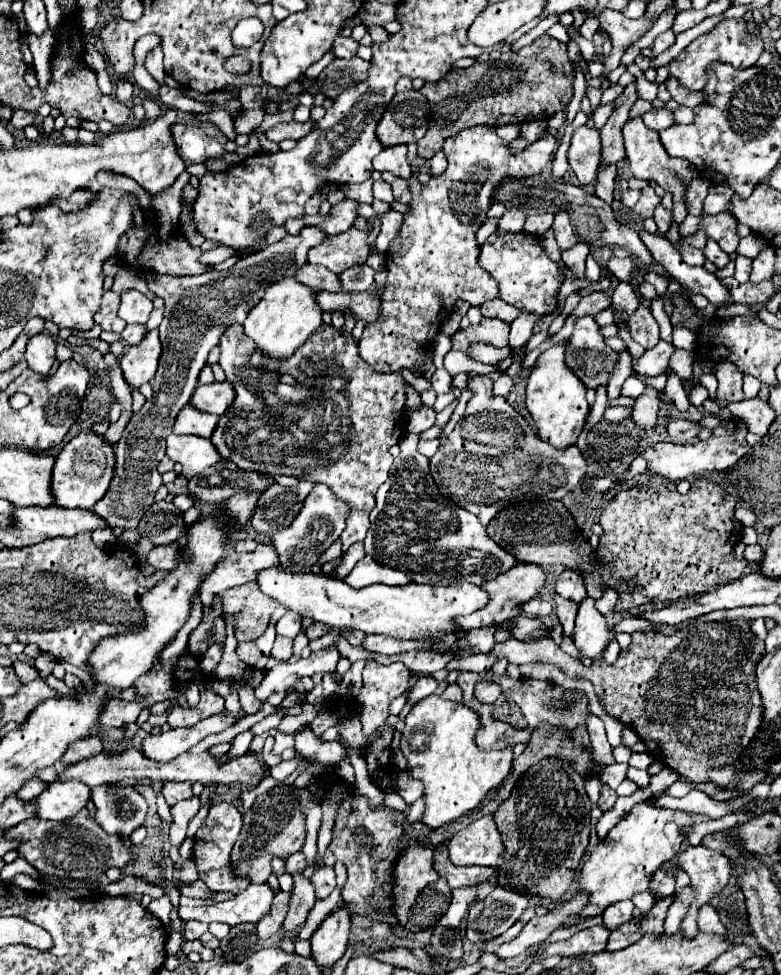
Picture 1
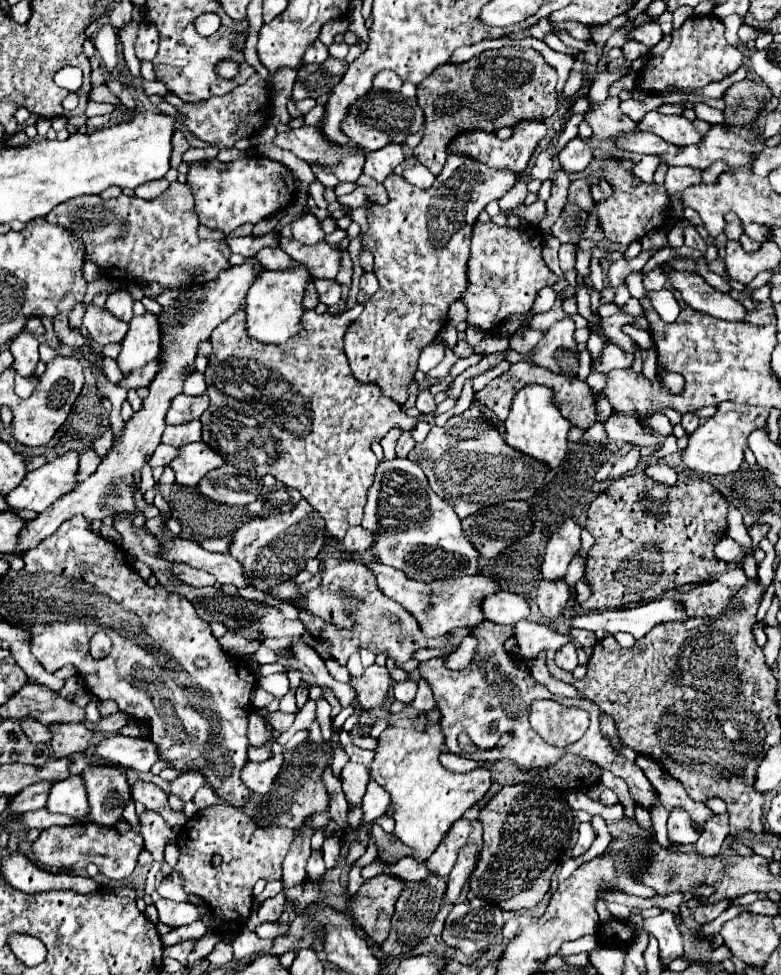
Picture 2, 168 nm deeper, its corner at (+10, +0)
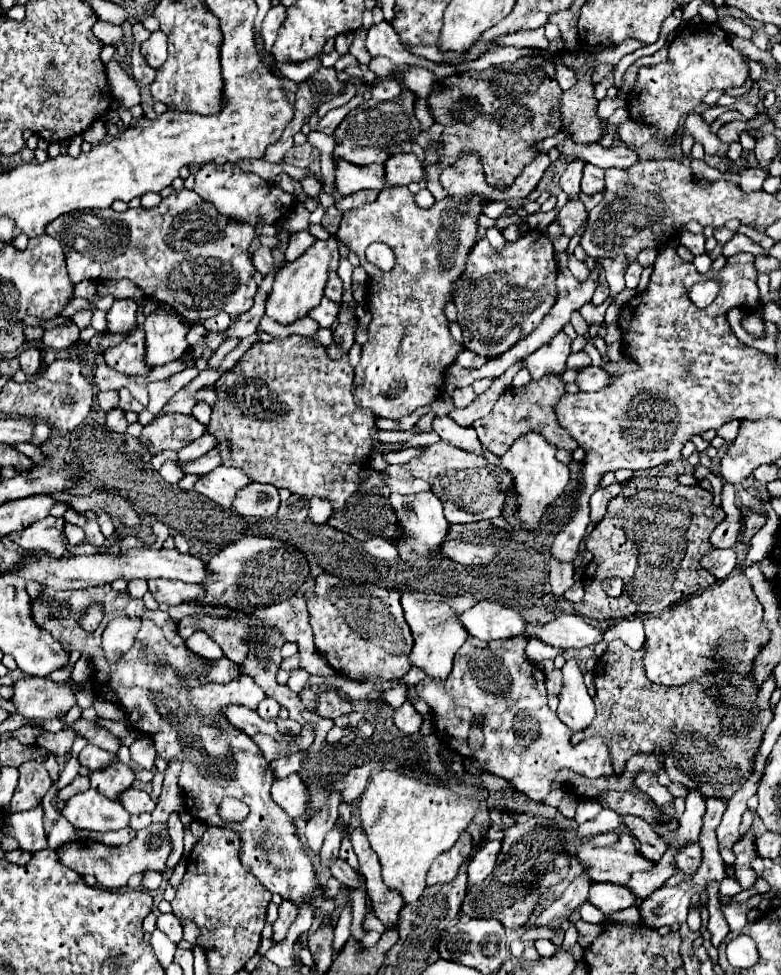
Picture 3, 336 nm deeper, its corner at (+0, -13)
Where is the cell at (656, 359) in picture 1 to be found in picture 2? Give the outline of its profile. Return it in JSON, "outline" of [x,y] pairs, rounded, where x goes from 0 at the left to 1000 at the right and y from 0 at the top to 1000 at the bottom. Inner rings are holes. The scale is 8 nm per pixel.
{"outline":[[[778,353],[773,359],[771,359],[771,365],[768,365],[768,371],[763,371],[763,382],[781,382],[786,377],[807,377],[812,371],[812,365],[804,363],[804,361],[796,361],[794,357]]]}

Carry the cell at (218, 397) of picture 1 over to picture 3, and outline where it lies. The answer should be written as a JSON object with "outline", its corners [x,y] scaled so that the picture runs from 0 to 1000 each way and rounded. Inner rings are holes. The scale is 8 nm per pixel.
{"outline":[[[205,426],[179,444],[179,454],[190,458],[195,467],[213,461],[233,461],[241,454],[261,446],[261,436],[246,426]]]}

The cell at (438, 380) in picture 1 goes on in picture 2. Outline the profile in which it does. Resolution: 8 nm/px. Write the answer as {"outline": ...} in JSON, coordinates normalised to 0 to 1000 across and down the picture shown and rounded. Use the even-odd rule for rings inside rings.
{"outline":[[[545,396],[545,398],[538,400],[538,404],[535,404],[535,408],[533,408],[533,418],[535,418],[538,423],[556,423],[558,412],[556,412],[556,406],[553,406],[553,402],[551,402],[551,396]]]}

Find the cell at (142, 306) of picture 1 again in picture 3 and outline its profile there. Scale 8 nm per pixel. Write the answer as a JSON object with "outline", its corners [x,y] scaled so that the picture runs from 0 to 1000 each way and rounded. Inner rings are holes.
{"outline":[[[149,307],[143,317],[136,321],[136,339],[138,342],[166,342],[174,337],[174,317],[177,313],[169,307]]]}

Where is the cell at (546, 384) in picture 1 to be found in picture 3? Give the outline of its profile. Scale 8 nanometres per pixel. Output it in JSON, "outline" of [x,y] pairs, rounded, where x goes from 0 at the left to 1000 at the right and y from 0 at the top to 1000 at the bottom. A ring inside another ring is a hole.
{"outline":[[[686,444],[666,448],[648,467],[640,469],[640,477],[656,487],[658,491],[658,506],[661,506],[661,518],[658,518],[658,530],[666,534],[668,545],[689,547],[691,545],[691,532],[699,526],[699,522],[722,506],[722,499],[727,497],[730,483],[727,477],[709,471],[712,461]]]}

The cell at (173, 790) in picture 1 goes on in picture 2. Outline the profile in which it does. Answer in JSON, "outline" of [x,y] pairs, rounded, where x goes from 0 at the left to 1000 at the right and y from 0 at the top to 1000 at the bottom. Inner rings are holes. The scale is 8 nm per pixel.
{"outline":[[[177,800],[169,808],[169,818],[172,818],[172,823],[182,823],[190,831],[202,833],[218,847],[233,845],[233,835],[223,835],[218,831],[215,814],[207,808],[202,808],[200,804],[187,802],[187,800]]]}

